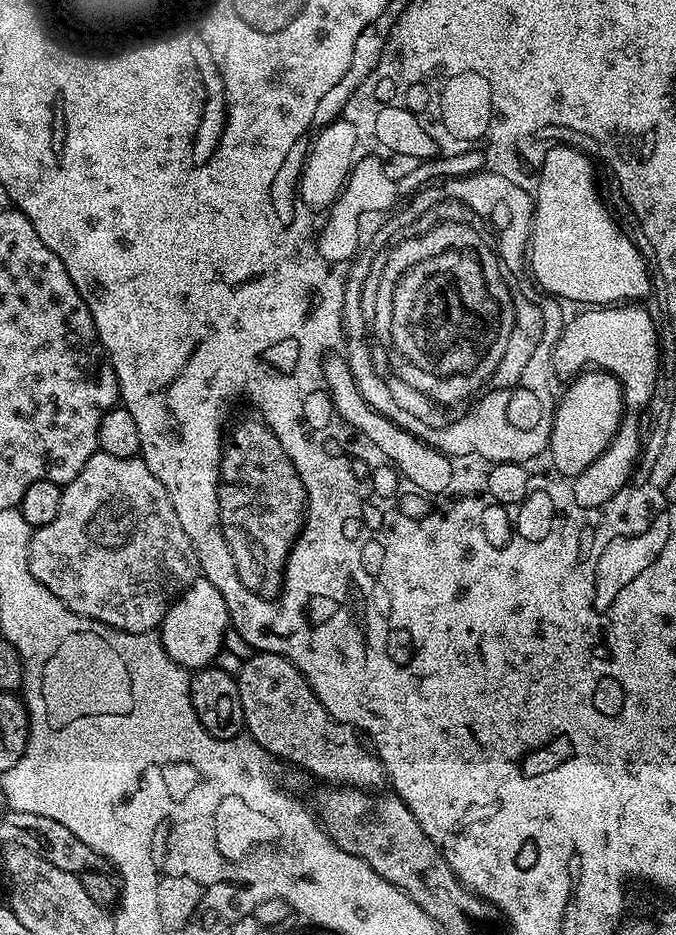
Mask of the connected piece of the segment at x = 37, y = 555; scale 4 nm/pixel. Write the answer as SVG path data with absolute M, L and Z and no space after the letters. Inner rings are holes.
M97 450L78 478L63 485L62 506L50 526L35 529L28 544L28 569L74 614L130 634L156 632L177 598L201 575L194 546L178 522L174 502L142 458L118 458Z

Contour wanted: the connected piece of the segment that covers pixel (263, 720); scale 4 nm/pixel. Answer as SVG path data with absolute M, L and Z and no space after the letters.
M256 652L249 660L241 663L240 671L236 676L236 685L238 694L242 698L242 714L247 735L256 740L258 746L262 746L269 756L277 761L285 760L296 768L305 768L310 775L324 780L320 782L328 786L365 790L380 790L385 787L386 777L382 762L371 747L366 746L361 733L348 724L333 720L326 706L318 702L310 682L306 682L304 675L286 658L273 652Z

